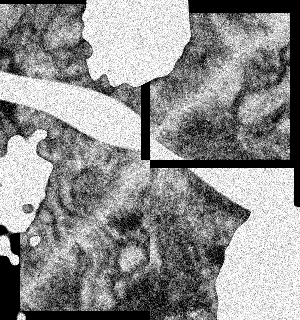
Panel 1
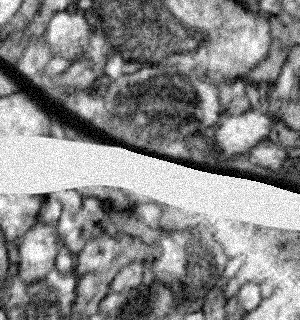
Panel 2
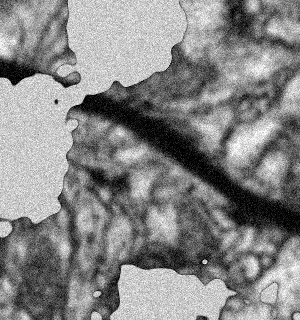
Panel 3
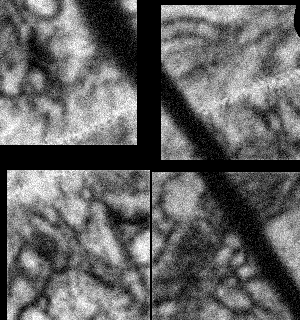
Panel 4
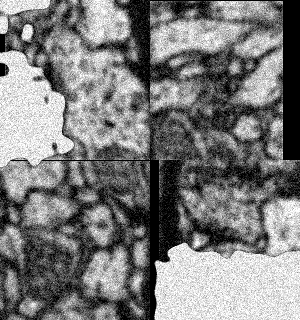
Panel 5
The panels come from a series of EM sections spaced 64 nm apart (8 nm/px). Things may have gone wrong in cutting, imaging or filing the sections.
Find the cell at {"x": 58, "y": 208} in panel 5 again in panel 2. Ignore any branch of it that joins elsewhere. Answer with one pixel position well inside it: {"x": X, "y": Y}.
{"x": 38, "y": 251}

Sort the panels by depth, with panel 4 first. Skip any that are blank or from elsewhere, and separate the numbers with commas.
4, 5, 1, 3, 2

